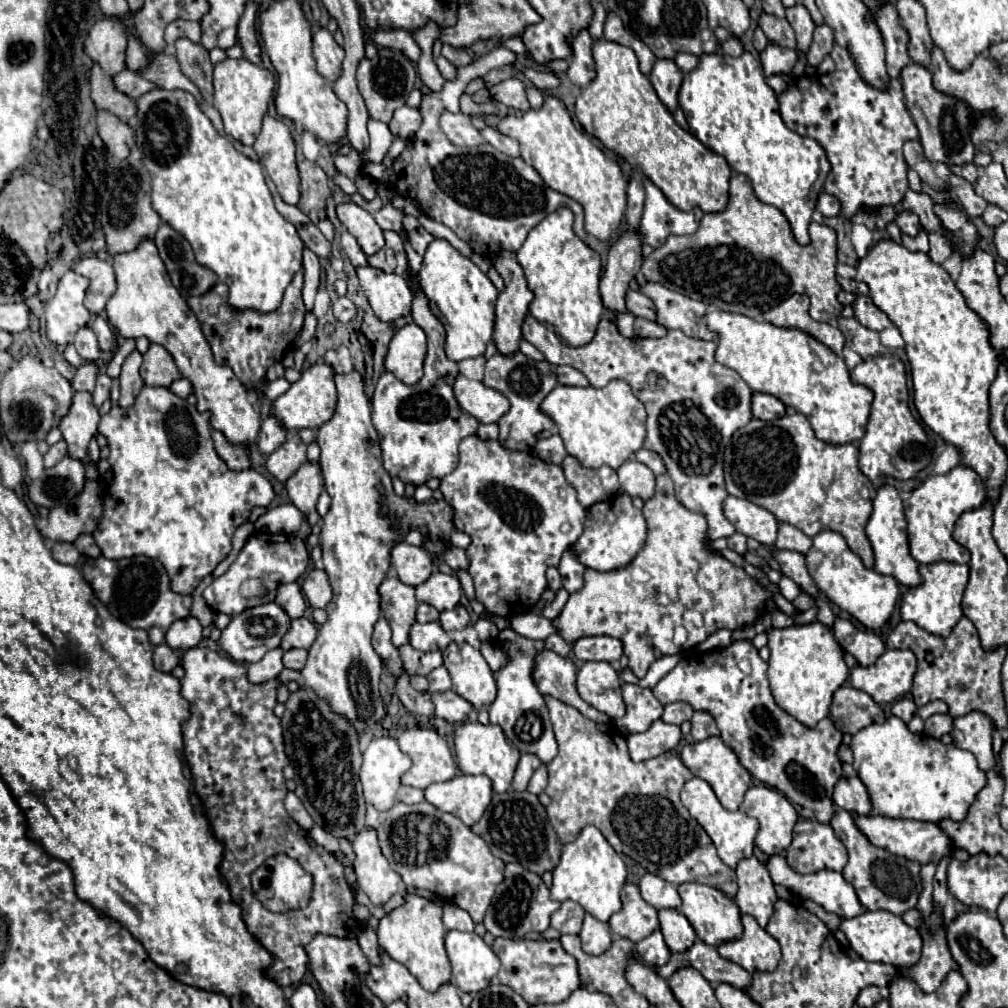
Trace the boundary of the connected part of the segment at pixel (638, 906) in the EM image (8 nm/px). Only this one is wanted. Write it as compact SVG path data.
M625 884L621 890L623 908L611 916L609 926L615 936L627 938L631 942L639 942L647 938L651 932L659 930L657 910L647 904L635 884Z

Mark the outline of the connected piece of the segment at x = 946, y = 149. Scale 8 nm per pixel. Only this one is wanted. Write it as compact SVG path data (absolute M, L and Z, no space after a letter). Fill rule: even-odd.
M919 64L905 66L901 72L901 82L905 104L919 130L919 142L923 146L925 158L931 162L943 162L947 166L971 162L975 148L967 138L967 128L971 126L971 112L967 112L967 106L961 100L935 90L931 84L931 72Z

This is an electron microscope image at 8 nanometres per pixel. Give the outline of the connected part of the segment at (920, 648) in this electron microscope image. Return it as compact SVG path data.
M961 618L947 638L929 634L915 622L899 622L887 638L887 648L911 650L917 656L917 672L911 688L917 708L937 698L947 702L949 714L953 718L979 710L987 714L997 724L997 728L1007 728L1007 710L1001 688L1001 666L1007 648L999 646L995 650L983 650L971 620Z

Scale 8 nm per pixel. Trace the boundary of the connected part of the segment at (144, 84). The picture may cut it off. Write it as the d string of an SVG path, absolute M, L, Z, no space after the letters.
M123 70L113 78L113 86L115 90L131 96L131 98L139 98L145 92L153 90L155 84L151 84L149 80L145 80L139 72L131 72L131 70Z

